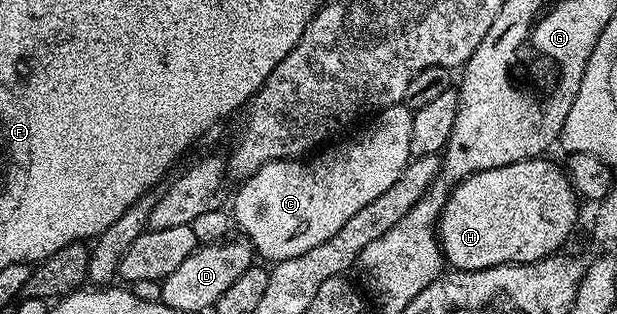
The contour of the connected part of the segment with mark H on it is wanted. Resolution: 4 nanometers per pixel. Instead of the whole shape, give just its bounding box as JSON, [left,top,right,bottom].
[437,158,579,272]

